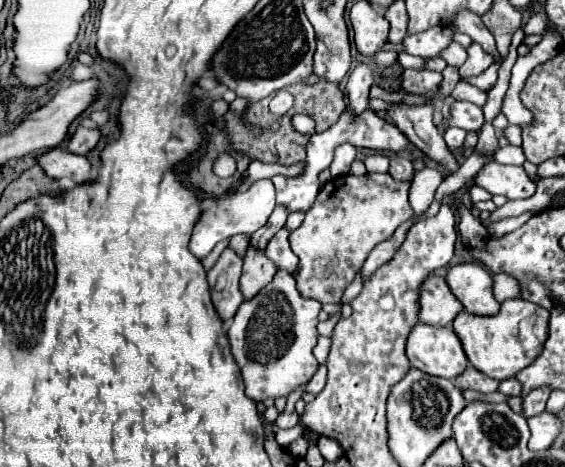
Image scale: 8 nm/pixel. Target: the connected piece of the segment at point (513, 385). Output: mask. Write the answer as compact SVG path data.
M507 378L507 380L499 382L499 388L497 390L503 392L503 394L507 394L507 396L511 396L511 394L519 396L521 394L521 384L515 378Z

